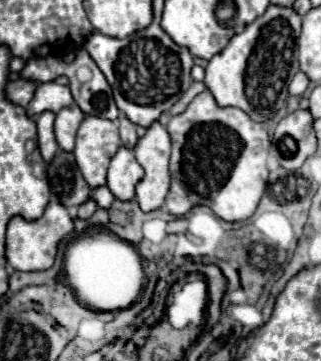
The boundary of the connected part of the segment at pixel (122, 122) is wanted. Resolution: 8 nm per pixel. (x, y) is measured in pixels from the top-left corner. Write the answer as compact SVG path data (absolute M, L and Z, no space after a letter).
M125 115L119 117L119 133L121 133L121 141L127 149L133 149L137 143L137 131L135 131L135 123L131 123Z

